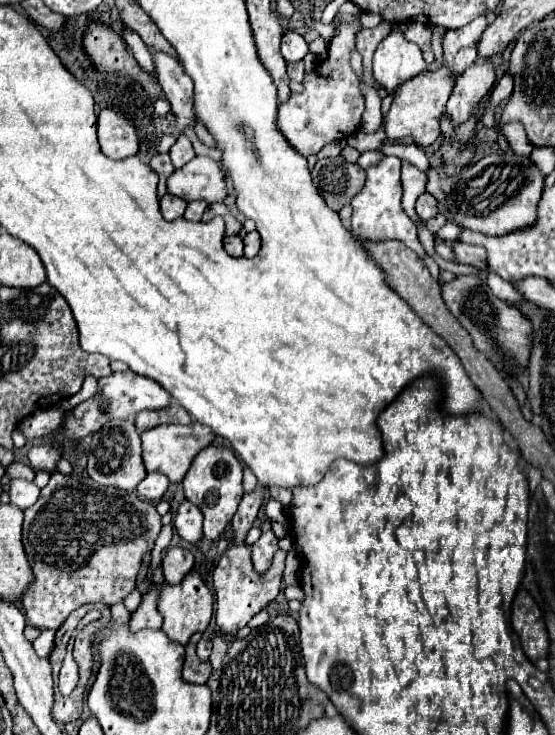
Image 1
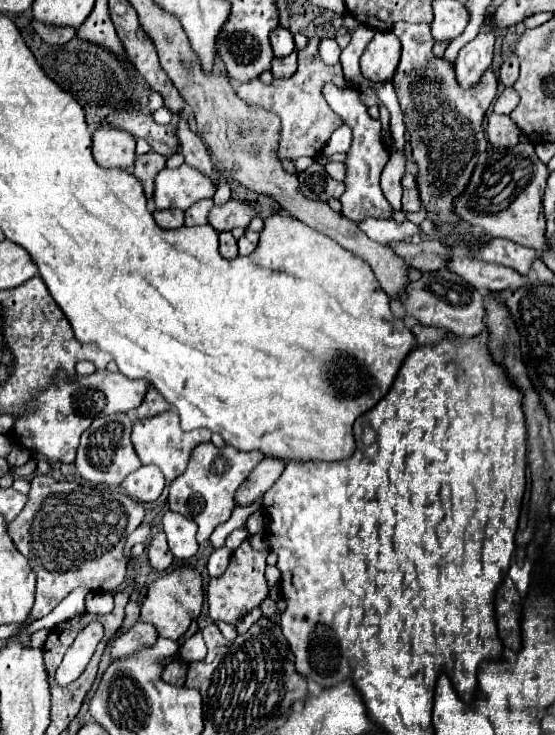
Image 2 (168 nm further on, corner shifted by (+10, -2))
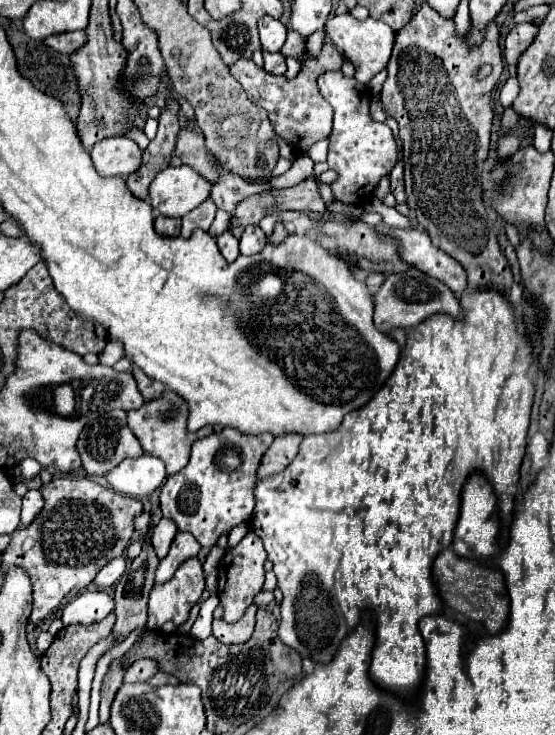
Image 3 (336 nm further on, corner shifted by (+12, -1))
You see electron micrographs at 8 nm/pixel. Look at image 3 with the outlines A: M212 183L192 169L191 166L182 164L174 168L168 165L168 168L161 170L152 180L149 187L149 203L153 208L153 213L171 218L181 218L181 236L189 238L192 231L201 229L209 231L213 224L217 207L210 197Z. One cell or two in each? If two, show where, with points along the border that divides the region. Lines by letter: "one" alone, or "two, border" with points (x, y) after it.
A: two, border (208, 198), (204, 199), (181, 218)

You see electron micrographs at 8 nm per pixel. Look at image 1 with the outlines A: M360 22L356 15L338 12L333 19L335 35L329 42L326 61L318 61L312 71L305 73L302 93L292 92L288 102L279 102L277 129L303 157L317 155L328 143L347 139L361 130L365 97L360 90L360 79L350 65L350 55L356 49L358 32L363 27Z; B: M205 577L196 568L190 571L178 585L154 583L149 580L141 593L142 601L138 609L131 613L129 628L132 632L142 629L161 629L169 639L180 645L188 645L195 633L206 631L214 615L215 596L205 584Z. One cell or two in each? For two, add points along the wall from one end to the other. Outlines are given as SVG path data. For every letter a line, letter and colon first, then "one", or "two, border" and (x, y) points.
A: one
B: two, border (163, 584), (156, 599), (157, 610), (162, 618), (161, 628)

